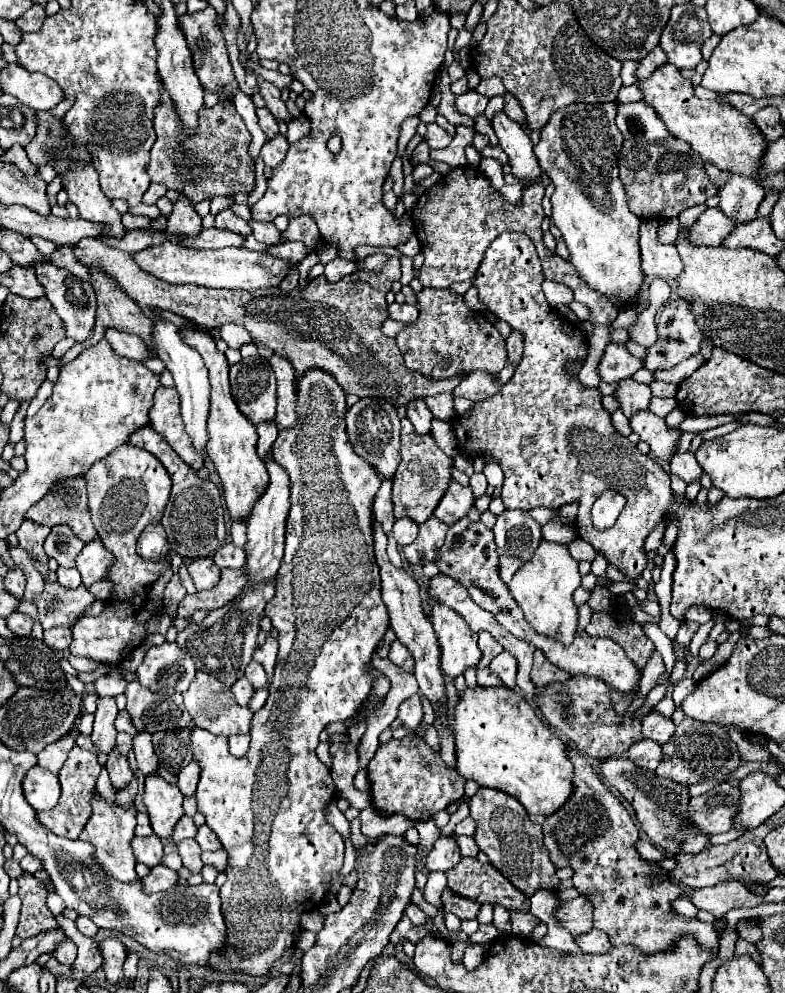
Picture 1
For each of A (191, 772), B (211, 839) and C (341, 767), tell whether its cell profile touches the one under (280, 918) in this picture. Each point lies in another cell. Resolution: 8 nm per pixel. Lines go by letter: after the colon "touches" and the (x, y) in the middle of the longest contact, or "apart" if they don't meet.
A: touches (199, 775)
B: touches (215, 834)
C: touches (333, 782)

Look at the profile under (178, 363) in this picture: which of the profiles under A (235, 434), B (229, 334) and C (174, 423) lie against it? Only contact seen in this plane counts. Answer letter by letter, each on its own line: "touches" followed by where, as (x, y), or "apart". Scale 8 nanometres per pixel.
A: touches (209, 384)
B: apart
C: touches (184, 427)

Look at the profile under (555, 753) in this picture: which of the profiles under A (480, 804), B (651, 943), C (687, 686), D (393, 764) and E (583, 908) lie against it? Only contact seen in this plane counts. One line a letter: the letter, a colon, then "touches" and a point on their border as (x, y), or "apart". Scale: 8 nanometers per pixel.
A: touches (508, 794)
B: touches (571, 782)
C: apart
D: touches (459, 774)
E: apart

